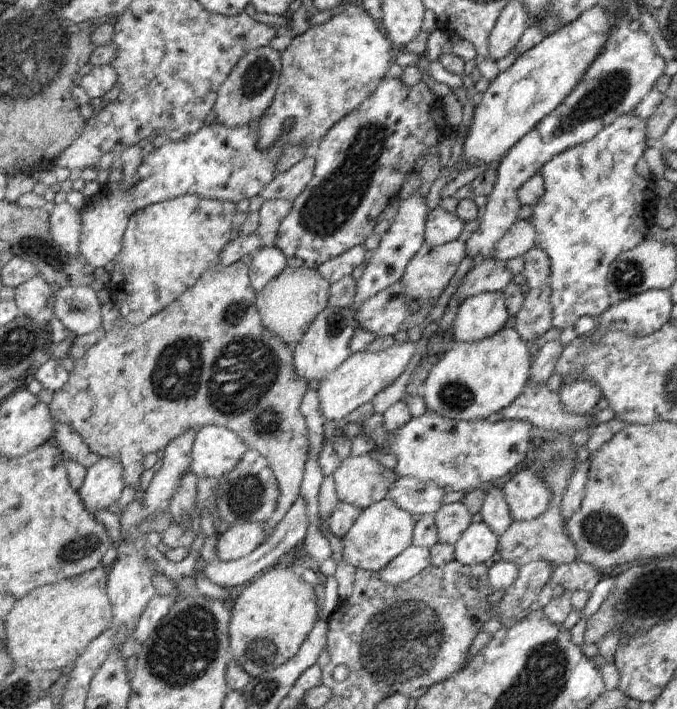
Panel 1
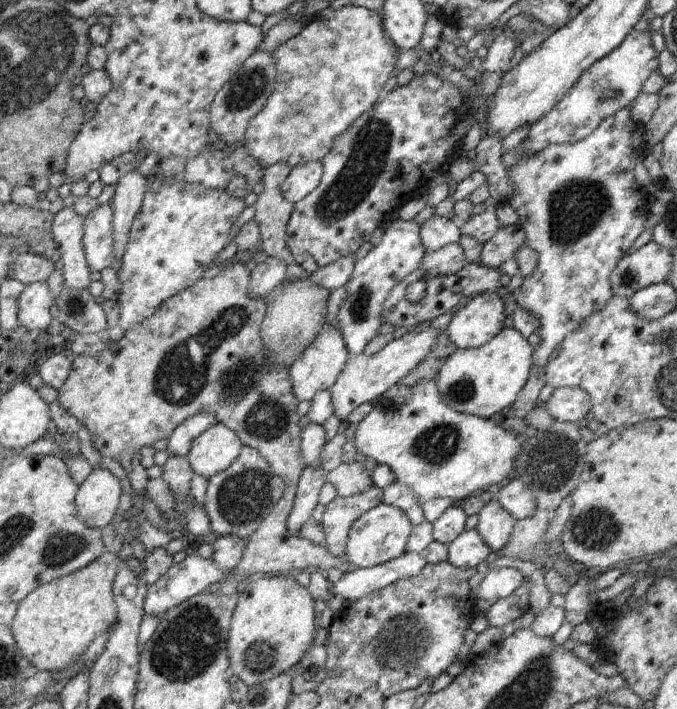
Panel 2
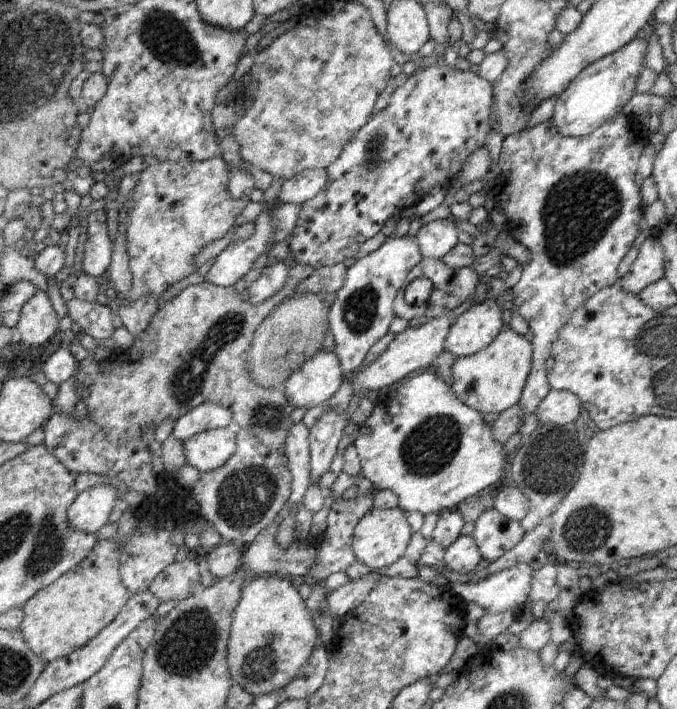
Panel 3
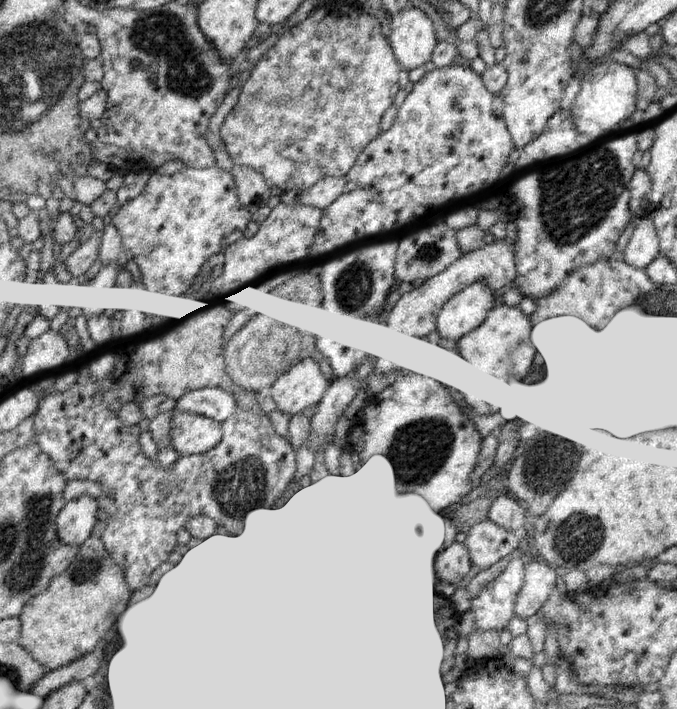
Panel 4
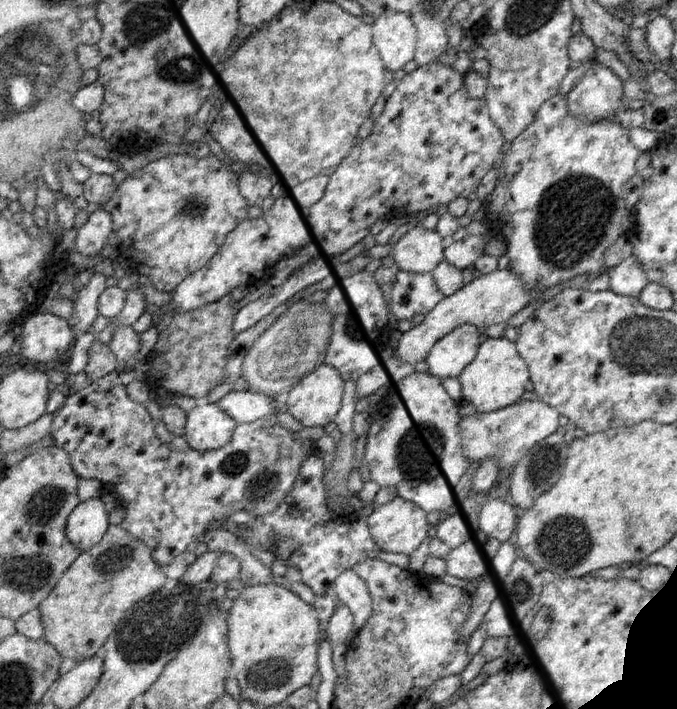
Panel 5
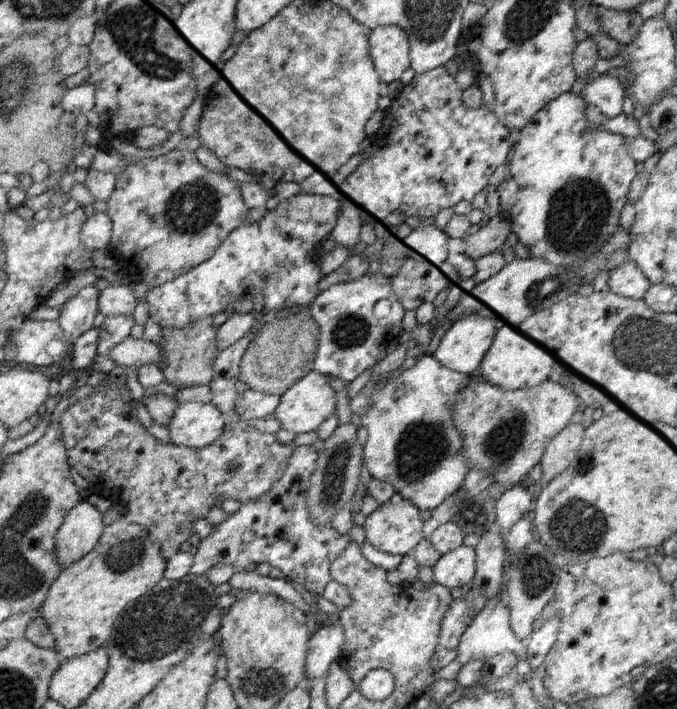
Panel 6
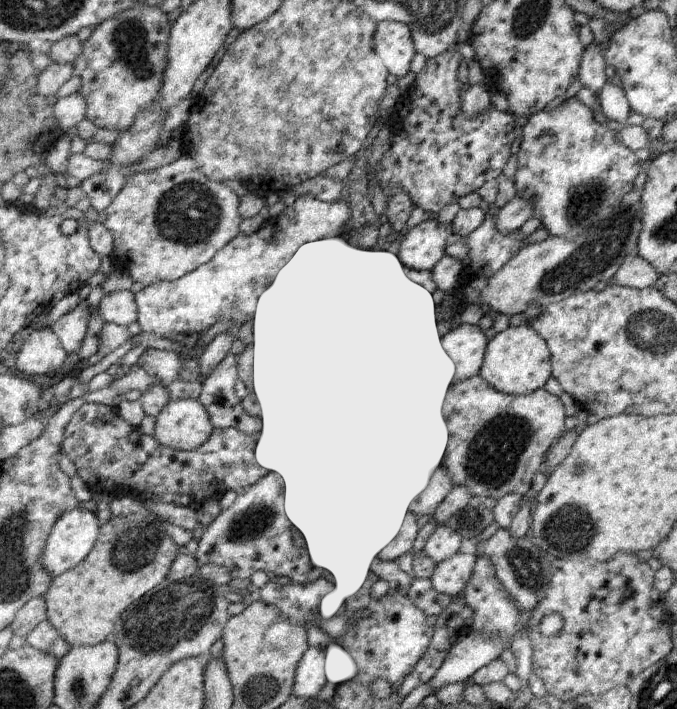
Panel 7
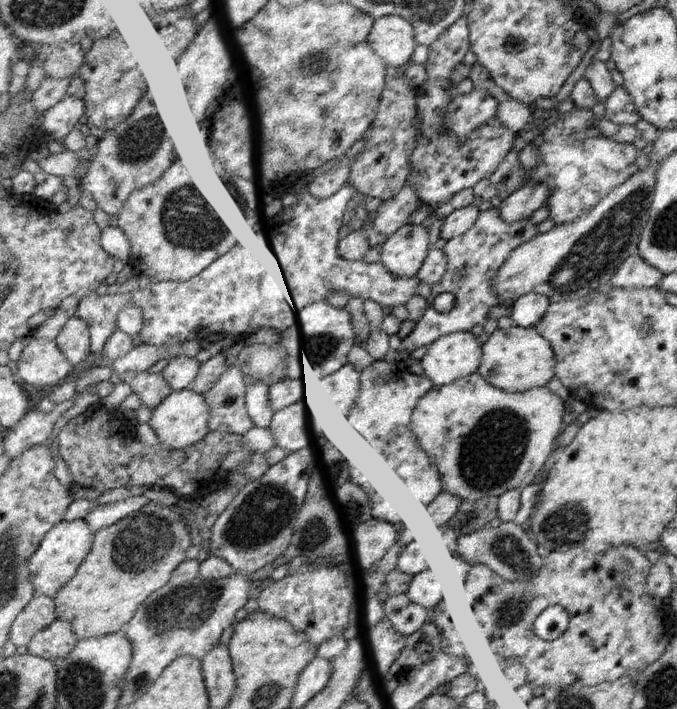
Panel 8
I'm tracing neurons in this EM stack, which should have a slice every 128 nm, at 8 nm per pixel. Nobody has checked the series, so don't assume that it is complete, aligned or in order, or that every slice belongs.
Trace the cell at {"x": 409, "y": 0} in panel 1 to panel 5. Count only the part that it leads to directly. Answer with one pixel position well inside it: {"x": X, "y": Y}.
{"x": 396, "y": 33}

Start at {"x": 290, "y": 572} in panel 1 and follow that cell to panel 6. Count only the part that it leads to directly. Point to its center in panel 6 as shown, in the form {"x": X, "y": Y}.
{"x": 266, "y": 640}

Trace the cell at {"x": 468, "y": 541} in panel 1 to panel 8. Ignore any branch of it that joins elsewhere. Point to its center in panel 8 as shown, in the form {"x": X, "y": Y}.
{"x": 429, "y": 588}

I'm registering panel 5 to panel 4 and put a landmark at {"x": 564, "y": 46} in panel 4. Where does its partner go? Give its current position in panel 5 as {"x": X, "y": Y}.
{"x": 551, "y": 46}

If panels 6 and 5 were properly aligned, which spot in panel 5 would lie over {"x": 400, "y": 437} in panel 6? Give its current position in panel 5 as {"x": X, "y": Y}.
{"x": 402, "y": 439}

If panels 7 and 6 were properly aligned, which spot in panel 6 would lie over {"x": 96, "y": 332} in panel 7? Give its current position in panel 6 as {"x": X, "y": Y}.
{"x": 99, "y": 328}

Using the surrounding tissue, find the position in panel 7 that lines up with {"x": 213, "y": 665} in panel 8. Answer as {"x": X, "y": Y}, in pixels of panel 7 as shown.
{"x": 209, "y": 663}

